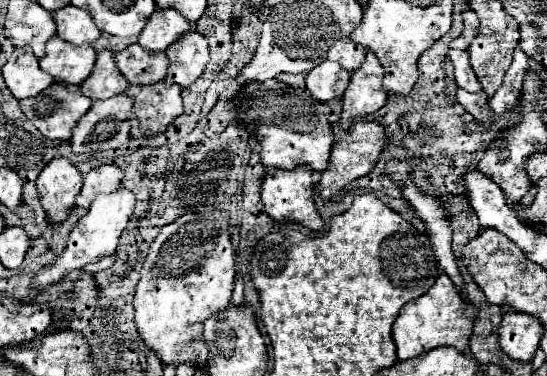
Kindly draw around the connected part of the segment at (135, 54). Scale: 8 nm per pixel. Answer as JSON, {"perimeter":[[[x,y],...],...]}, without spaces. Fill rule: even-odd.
{"perimeter":[[[138,43],[126,47],[124,51],[118,51],[114,61],[130,85],[148,85],[152,81],[162,81],[170,65],[166,53],[150,53]]]}

